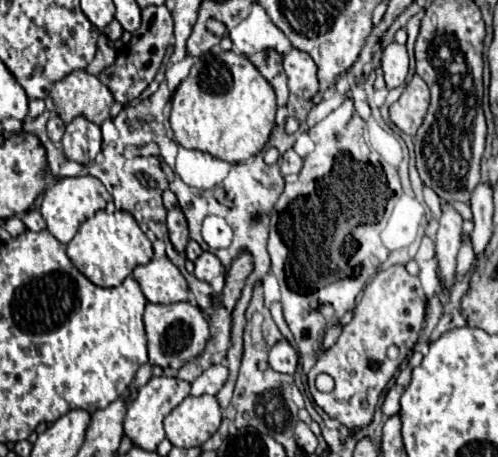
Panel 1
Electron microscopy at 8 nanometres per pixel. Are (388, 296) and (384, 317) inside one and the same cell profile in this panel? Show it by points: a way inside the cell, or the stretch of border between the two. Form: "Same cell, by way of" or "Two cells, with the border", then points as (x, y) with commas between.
Same cell, by way of (385, 307)

